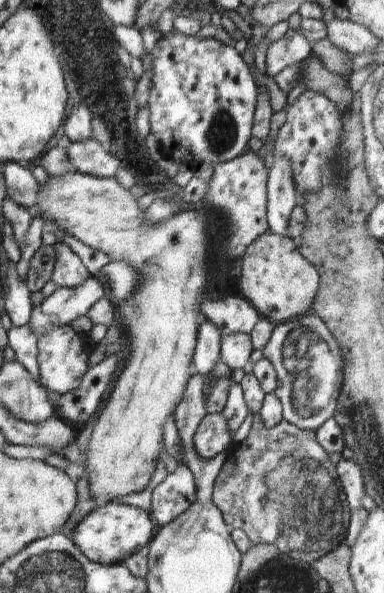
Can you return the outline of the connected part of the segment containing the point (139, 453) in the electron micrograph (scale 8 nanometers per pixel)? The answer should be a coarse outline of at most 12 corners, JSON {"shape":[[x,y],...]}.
{"shape":[[75,170],[32,212],[142,275],[115,302],[129,363],[91,433],[99,503],[140,492],[195,374],[205,211],[144,223]]}

